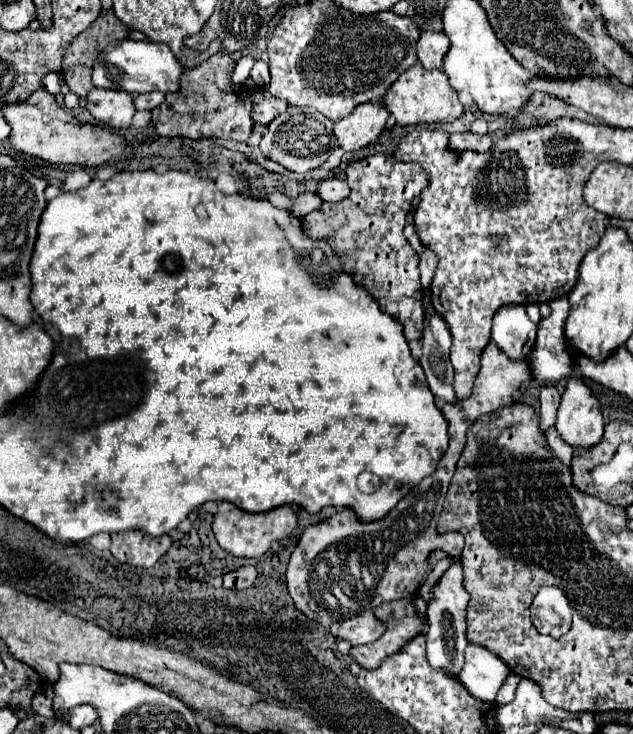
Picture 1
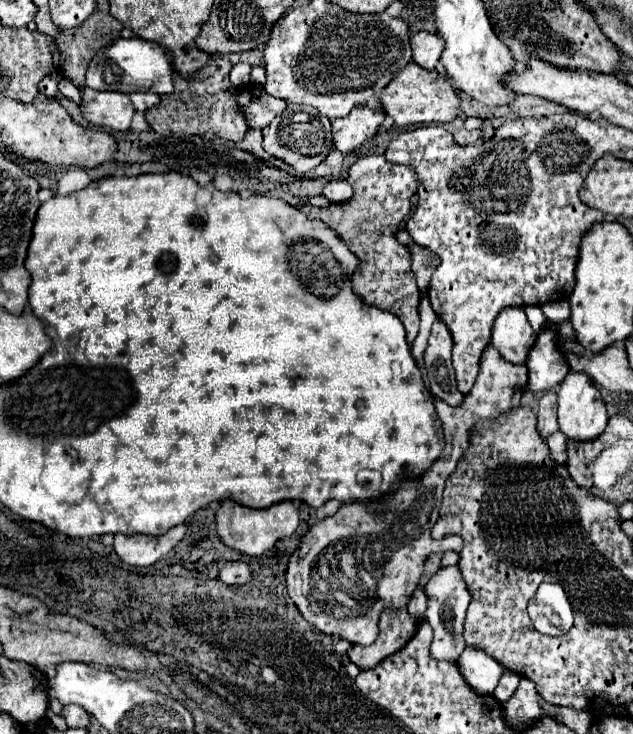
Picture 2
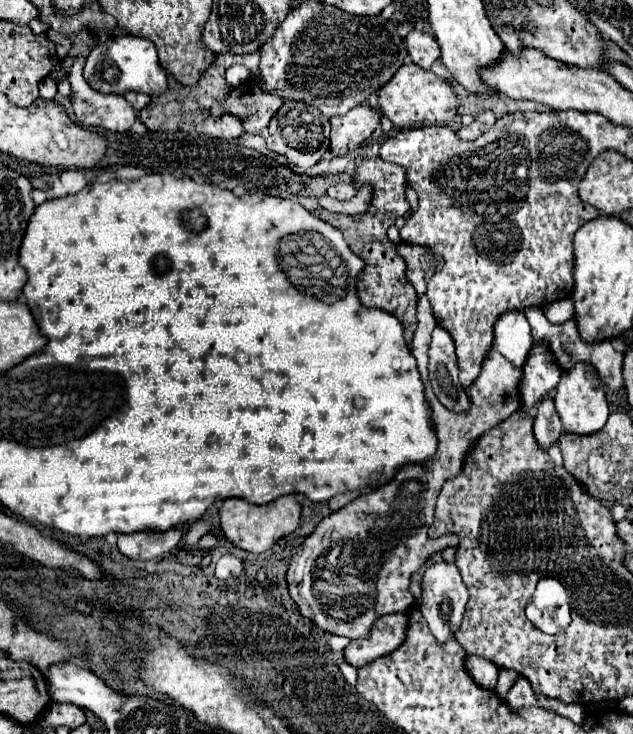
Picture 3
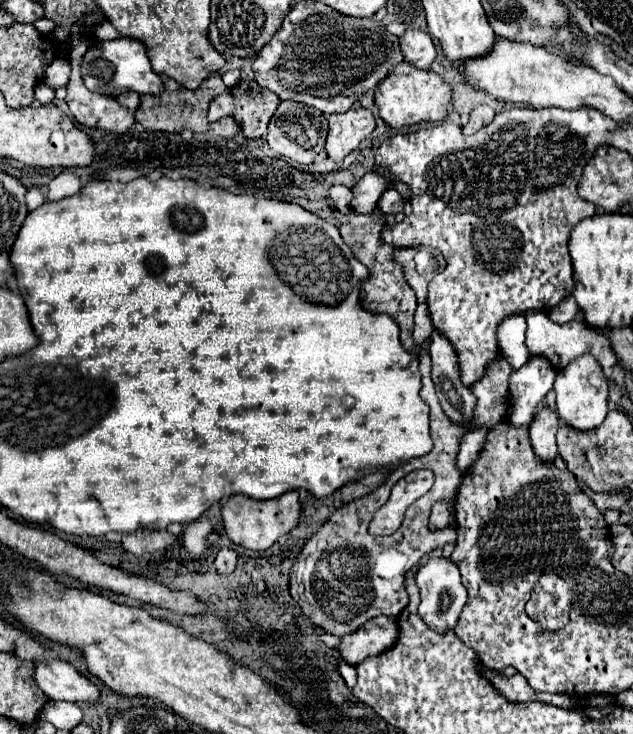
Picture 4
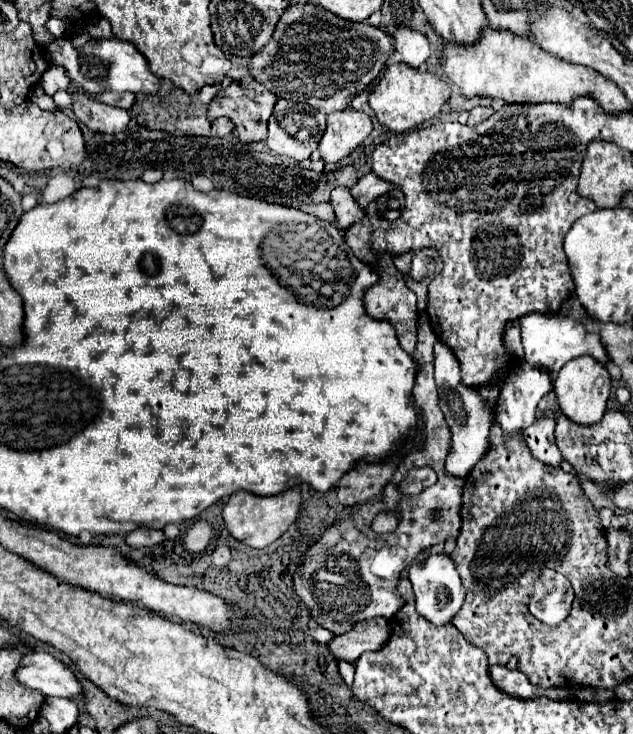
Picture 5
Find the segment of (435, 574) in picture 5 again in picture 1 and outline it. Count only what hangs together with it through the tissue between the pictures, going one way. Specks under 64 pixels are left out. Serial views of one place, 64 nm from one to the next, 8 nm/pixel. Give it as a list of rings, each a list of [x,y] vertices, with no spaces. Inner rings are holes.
[[[456,560],[446,574],[440,578],[436,588],[432,590],[432,600],[428,602],[428,632],[426,632],[426,656],[434,670],[446,672],[452,678],[458,678],[464,666],[464,650],[466,650],[466,604],[468,592],[462,586],[462,564]]]

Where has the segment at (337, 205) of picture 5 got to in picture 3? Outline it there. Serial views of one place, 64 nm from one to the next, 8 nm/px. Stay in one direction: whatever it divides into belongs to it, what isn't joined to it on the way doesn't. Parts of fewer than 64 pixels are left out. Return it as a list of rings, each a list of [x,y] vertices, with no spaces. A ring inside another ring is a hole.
[[[334,184],[328,188],[326,194],[336,200],[350,200],[356,194],[356,188],[352,184]]]

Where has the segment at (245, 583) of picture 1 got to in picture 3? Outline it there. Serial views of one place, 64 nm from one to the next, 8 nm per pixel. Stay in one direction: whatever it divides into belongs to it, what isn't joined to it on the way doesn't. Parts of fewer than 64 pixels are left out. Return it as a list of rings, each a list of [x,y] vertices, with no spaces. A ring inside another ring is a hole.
[[[232,554],[222,556],[220,562],[216,564],[216,578],[230,580],[230,578],[238,578],[238,576],[242,576],[242,560],[238,560]]]

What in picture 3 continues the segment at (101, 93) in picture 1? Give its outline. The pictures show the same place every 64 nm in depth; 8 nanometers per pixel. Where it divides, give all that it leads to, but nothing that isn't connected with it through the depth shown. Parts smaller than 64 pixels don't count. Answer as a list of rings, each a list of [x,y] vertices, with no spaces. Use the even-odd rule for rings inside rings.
[[[82,60],[68,74],[72,84],[72,108],[78,120],[86,126],[102,126],[112,132],[126,132],[136,120],[132,104],[118,94],[100,94],[88,86],[82,76]]]

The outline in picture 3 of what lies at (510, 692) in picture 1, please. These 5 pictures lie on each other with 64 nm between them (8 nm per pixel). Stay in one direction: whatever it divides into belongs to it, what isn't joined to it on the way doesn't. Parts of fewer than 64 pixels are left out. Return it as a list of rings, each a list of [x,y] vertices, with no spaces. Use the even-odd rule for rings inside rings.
[[[502,670],[500,672],[500,678],[498,678],[498,684],[496,684],[496,692],[500,698],[504,698],[508,694],[508,690],[512,688],[512,682],[518,678],[518,674],[514,670]]]

